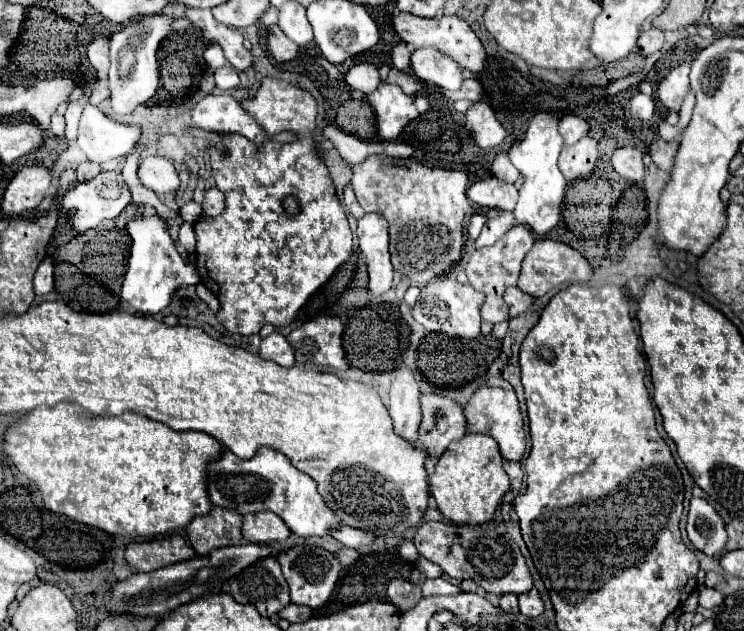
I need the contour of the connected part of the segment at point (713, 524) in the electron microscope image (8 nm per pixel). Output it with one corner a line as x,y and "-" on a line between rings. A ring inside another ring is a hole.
702,498
690,500
690,512
686,522
686,532
696,550
706,556
720,556
726,546
726,530
724,520
718,512

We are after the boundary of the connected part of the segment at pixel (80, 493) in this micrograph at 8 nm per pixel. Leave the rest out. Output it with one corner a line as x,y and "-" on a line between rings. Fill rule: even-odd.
62,402
60,406
54,406
54,408
44,408
42,406
40,410
32,410
32,414
16,420
8,428
4,440
6,440
6,444
4,444
6,454
12,458
14,466
22,474
26,474
32,482
36,482
36,486
40,488
40,492
44,496
44,504
46,504
48,510
58,512
58,514
66,514
76,522
94,526
94,528
100,528
108,534
124,536
124,538
158,538
158,536
164,536
164,534
186,528
192,522
192,518
196,518
196,516
210,514
212,502
210,502
210,496
208,496
208,464
212,462
212,458
218,460
220,454
224,452
224,446
216,438
212,438
204,432
174,432
172,428
168,428
168,426
156,422
156,420
150,420
142,414
136,414
136,412
124,412
120,416
110,416
110,414
92,416
92,414
84,414
80,410
80,406
68,404
68,402

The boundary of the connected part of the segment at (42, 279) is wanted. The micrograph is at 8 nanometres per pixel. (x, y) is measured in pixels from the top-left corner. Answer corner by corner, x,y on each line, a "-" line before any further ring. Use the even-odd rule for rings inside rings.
46,258
46,260
38,266
38,270
36,270
36,274
34,274
34,292
36,292
38,296
48,294
48,292
54,290
54,276
52,276
52,272
54,272
54,266
52,266
52,262

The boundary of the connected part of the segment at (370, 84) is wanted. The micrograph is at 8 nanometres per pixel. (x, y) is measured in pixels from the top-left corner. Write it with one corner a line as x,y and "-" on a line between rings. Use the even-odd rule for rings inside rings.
360,62
356,66
352,66
346,72
346,82
354,88
360,90
364,94
370,94
372,90
378,88
380,84
380,74
378,74
378,66
372,62

